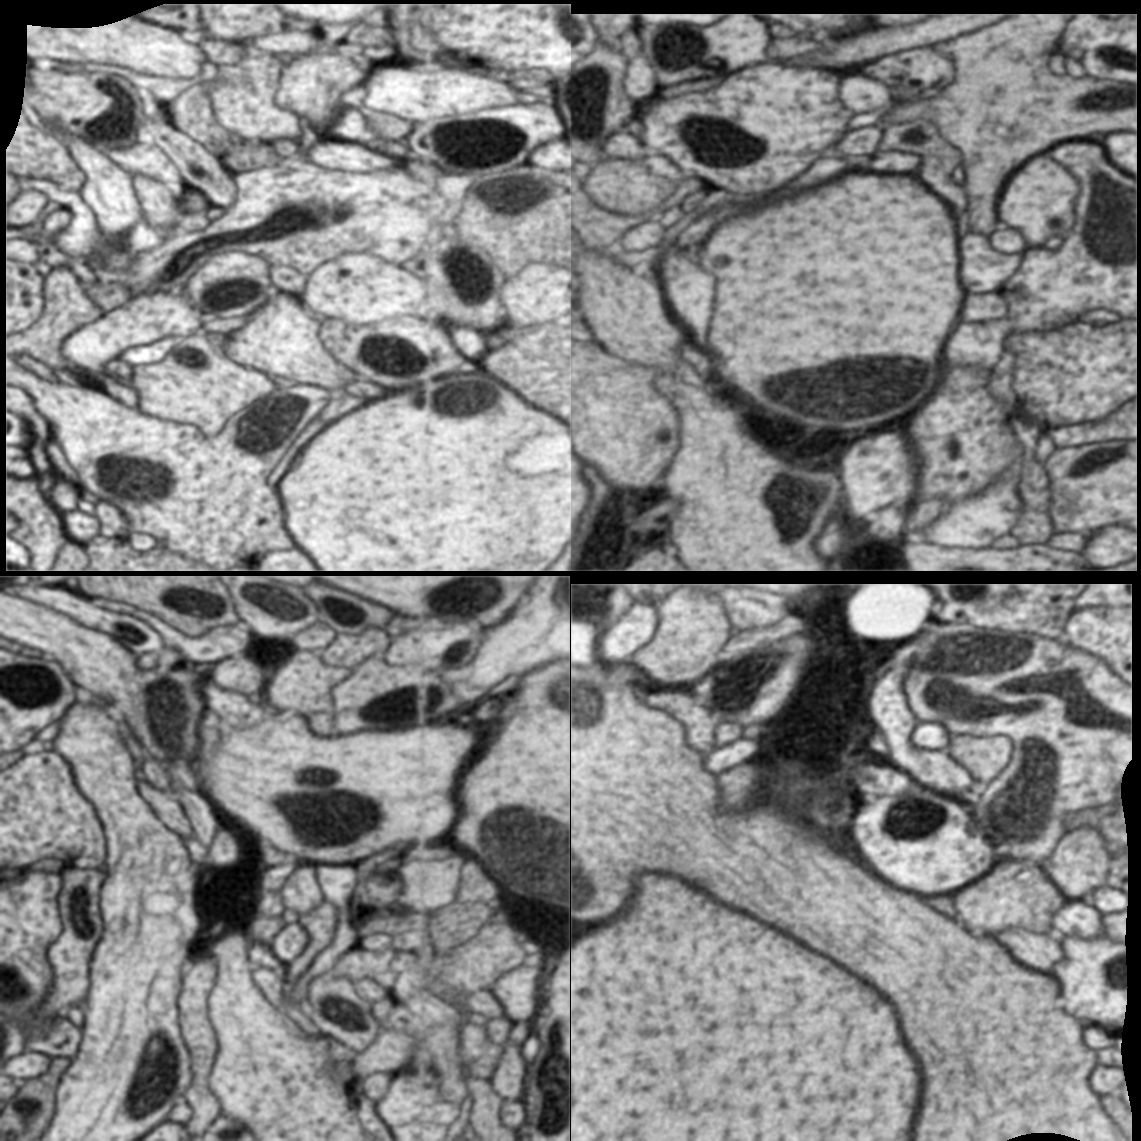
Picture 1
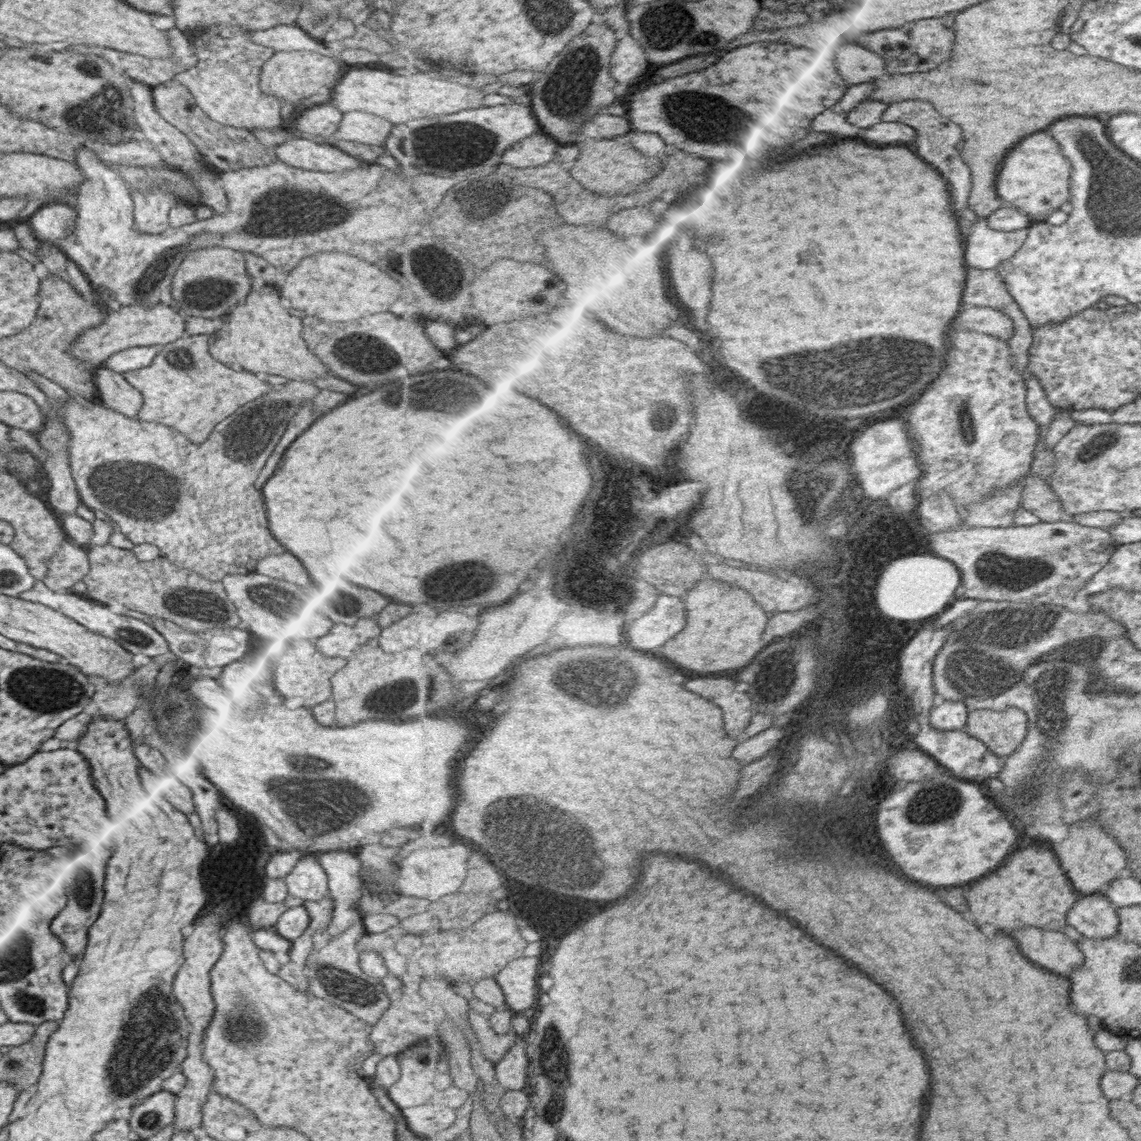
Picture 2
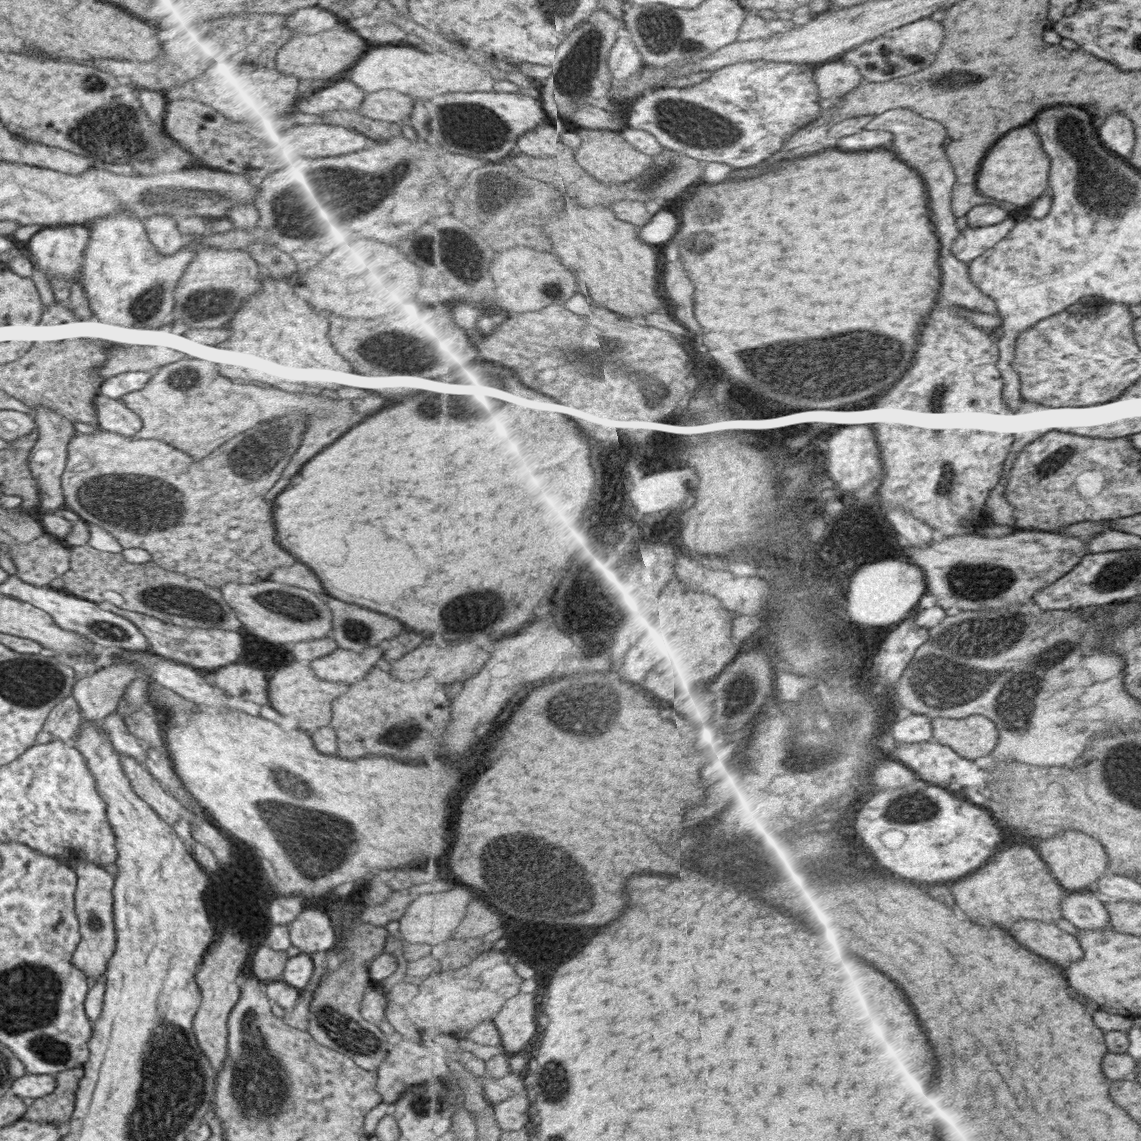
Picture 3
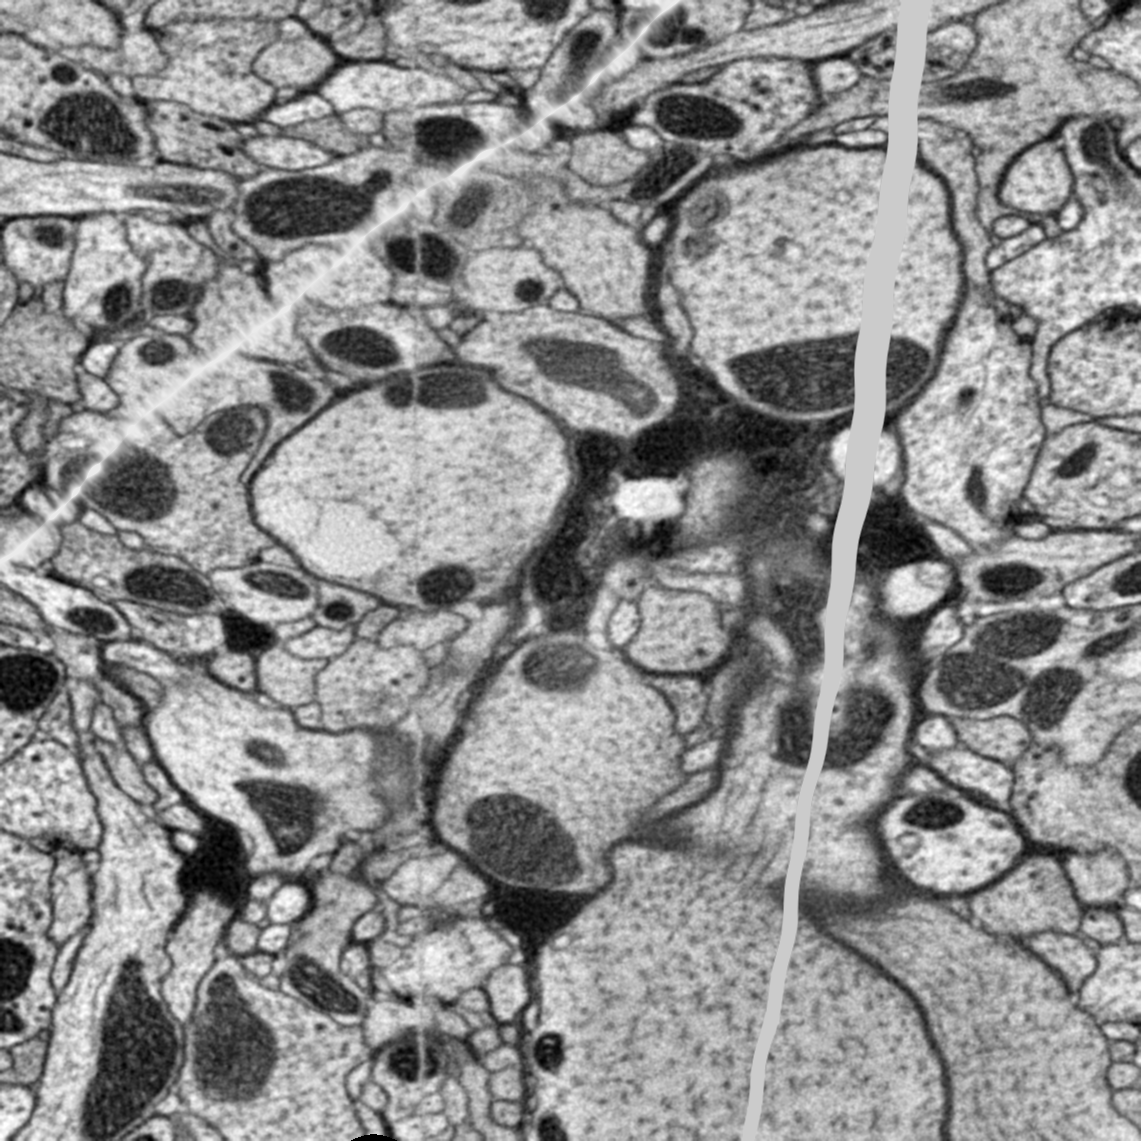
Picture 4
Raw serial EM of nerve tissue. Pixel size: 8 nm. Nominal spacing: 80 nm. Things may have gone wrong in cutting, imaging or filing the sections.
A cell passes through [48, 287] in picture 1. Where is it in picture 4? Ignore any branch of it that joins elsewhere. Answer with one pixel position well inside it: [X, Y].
[36, 351]

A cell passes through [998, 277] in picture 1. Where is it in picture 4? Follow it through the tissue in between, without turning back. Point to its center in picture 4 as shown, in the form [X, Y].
[1009, 249]

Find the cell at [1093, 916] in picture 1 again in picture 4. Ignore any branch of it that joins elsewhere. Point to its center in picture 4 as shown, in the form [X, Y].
[1103, 926]

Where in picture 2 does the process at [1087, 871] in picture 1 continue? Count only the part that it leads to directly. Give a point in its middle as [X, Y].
[1090, 857]

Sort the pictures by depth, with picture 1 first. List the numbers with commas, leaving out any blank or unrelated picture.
1, 2, 3, 4

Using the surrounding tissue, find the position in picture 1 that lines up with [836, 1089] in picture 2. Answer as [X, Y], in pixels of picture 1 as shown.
[840, 1095]

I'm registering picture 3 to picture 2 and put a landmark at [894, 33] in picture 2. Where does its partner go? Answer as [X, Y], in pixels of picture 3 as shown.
[881, 42]

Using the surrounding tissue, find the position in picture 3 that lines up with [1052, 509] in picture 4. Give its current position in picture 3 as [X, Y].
[1019, 513]

